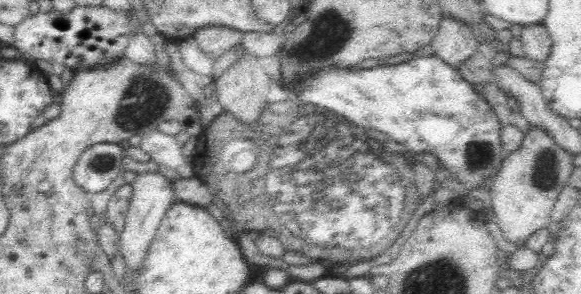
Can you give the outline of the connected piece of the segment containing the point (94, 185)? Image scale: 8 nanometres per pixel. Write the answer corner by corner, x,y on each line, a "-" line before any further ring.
101,143
87,149
75,165
73,180
88,194
106,191
121,174
126,145

